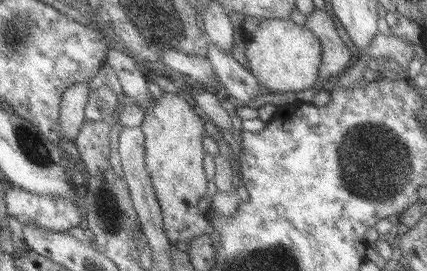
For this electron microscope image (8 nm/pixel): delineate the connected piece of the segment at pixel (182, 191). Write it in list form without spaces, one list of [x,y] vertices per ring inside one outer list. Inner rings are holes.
[[[149,82],[148,92],[152,100],[144,108],[142,122],[138,125],[144,137],[144,166],[168,241],[172,245],[180,241],[189,243],[193,237],[210,232],[209,221],[198,215],[201,209],[197,209],[206,191],[206,176],[201,163],[204,152],[202,139],[210,124],[177,94],[163,93],[153,82]]]

